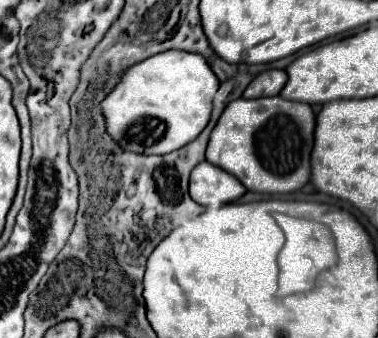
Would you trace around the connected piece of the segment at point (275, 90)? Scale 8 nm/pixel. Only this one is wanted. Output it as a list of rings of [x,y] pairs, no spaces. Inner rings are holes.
[[[267,69],[263,73],[259,73],[249,87],[245,89],[245,99],[255,99],[255,97],[273,97],[279,95],[279,91],[283,89],[287,81],[287,73],[279,71],[279,69]]]

